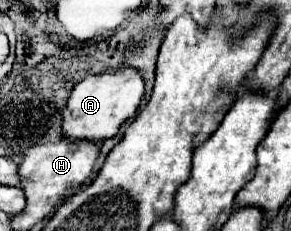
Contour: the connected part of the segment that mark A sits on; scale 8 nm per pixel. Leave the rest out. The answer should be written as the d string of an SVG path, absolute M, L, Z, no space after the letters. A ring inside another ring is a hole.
M119 68L115 72L87 76L75 88L71 90L67 98L67 106L63 110L63 136L71 142L89 140L89 142L101 142L107 138L113 138L121 124L135 116L139 102L143 98L143 78L133 68Z

